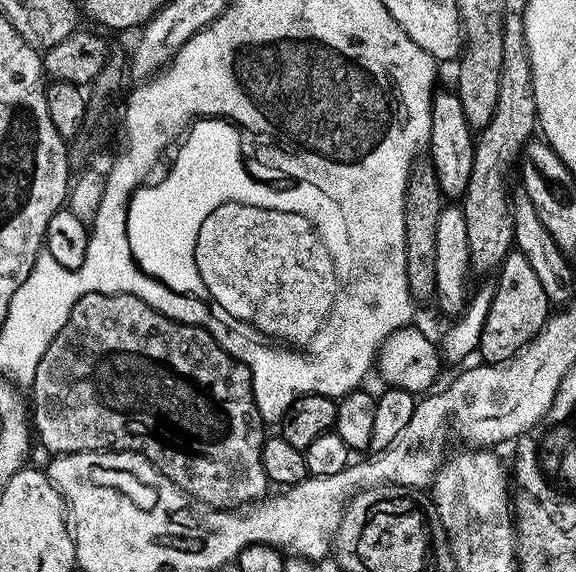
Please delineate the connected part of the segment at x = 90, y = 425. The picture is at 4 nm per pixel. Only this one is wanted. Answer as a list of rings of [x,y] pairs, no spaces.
[[[90,292],[82,296],[74,304],[66,324],[50,340],[38,360],[37,371],[30,387],[30,422],[34,427],[34,434],[40,437],[40,442],[49,450],[49,455],[57,454],[85,454],[91,450],[133,450],[141,454],[158,472],[162,472],[178,488],[182,488],[192,498],[204,502],[205,506],[213,506],[215,510],[236,510],[251,503],[261,501],[269,493],[268,474],[264,471],[264,429],[266,423],[261,418],[254,392],[252,391],[252,377],[247,366],[228,355],[228,351],[221,346],[212,334],[211,329],[204,326],[191,326],[185,322],[176,322],[159,314],[150,304],[146,304],[133,294],[103,294]]]

